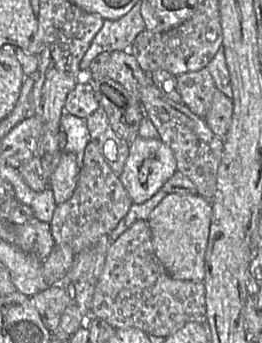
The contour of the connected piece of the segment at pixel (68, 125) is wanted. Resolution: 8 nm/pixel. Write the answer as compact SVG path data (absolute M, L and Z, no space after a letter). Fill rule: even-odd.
M63 110L60 131L64 131L67 136L64 152L74 155L80 170L85 148L91 142L86 119L79 118Z

